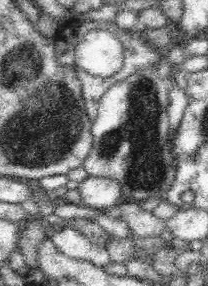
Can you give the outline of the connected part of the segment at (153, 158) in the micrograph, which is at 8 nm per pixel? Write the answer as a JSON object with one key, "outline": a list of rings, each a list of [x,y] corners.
{"outline":[[[165,56],[154,68],[145,68],[129,76],[127,80],[113,85],[98,105],[98,115],[92,122],[92,147],[81,167],[88,176],[111,179],[121,188],[122,201],[144,201],[150,197],[166,199],[176,177],[177,165],[172,154],[172,132],[167,114],[168,93],[173,83],[165,78],[169,75],[169,62]]]}

